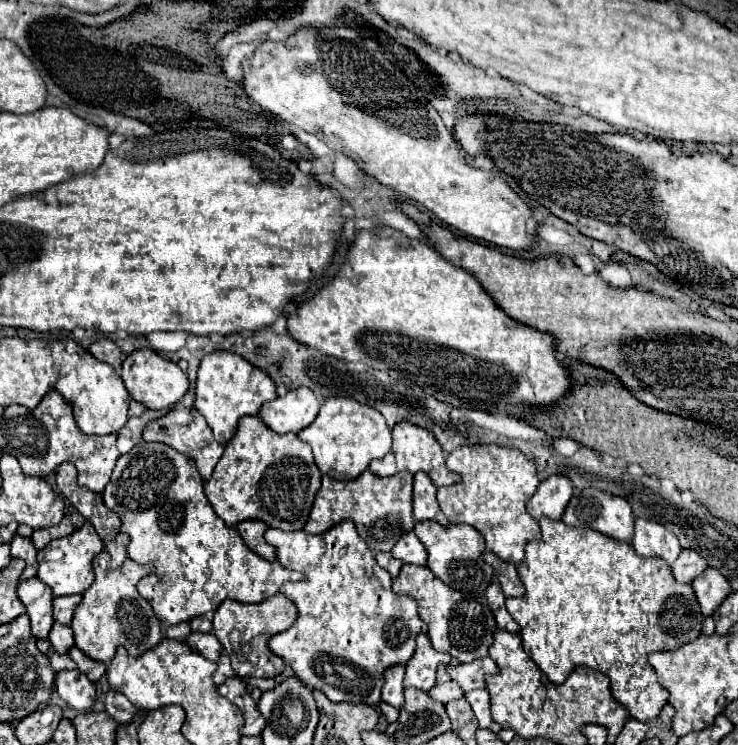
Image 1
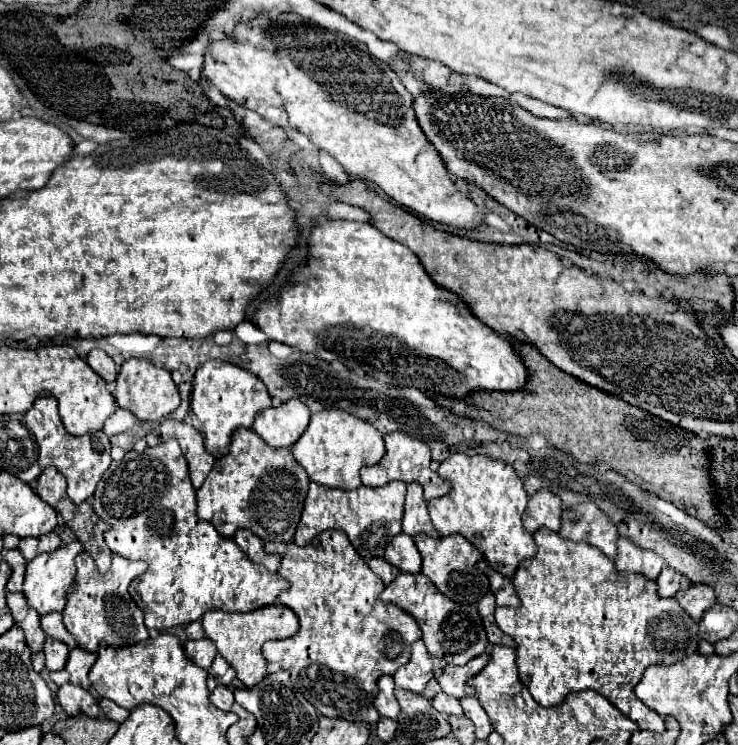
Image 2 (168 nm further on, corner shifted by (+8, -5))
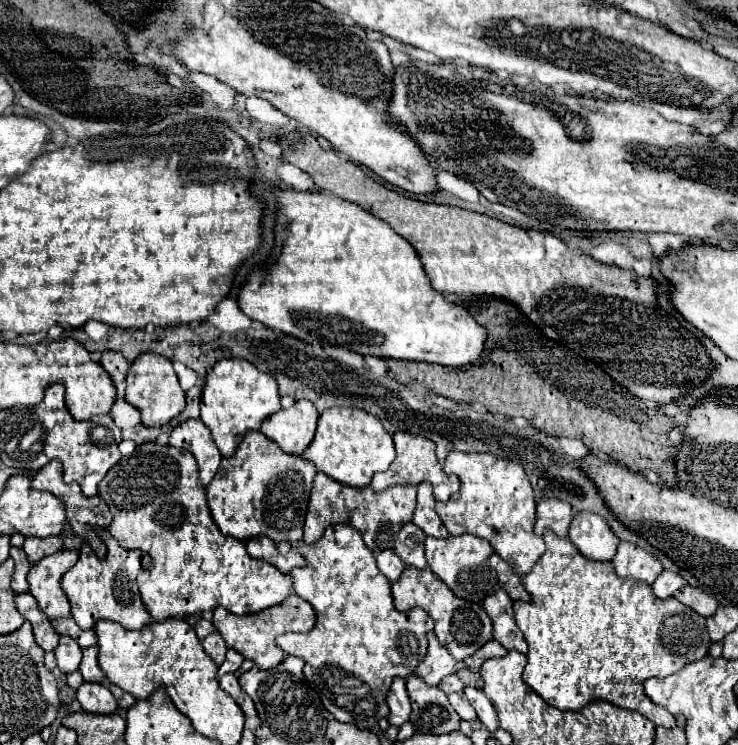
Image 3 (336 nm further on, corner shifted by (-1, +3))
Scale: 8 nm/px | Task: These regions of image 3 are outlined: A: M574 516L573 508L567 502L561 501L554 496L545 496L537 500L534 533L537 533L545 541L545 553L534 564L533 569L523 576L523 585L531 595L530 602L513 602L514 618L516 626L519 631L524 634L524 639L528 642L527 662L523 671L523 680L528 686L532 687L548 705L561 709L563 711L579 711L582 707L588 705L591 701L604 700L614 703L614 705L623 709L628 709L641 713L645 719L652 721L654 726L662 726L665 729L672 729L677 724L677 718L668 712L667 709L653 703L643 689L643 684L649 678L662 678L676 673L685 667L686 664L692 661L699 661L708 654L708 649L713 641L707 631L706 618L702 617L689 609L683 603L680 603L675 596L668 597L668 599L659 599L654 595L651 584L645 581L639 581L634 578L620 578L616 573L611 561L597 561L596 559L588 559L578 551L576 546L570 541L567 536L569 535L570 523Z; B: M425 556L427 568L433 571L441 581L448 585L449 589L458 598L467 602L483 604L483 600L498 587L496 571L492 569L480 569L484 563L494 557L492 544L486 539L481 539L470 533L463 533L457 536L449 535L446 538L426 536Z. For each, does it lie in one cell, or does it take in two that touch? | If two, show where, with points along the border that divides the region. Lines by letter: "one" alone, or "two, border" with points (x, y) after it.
A: two, border (541, 535), (546, 529), (551, 529), (559, 536), (566, 537)
B: one

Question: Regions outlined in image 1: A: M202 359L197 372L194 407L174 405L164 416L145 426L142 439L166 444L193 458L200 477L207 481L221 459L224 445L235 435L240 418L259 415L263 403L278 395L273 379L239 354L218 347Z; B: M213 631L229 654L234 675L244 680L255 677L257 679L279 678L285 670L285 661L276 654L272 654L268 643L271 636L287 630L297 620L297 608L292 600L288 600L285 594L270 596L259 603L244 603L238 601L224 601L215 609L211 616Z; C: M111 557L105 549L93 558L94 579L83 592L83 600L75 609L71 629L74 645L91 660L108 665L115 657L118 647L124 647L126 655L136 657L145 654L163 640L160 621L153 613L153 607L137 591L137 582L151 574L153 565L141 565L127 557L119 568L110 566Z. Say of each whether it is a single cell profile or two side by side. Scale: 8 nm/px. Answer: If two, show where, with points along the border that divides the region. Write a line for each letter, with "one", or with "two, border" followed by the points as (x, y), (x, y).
A: two, border (193, 407), (206, 421), (213, 436), (220, 443), (224, 444)
B: one
C: one

